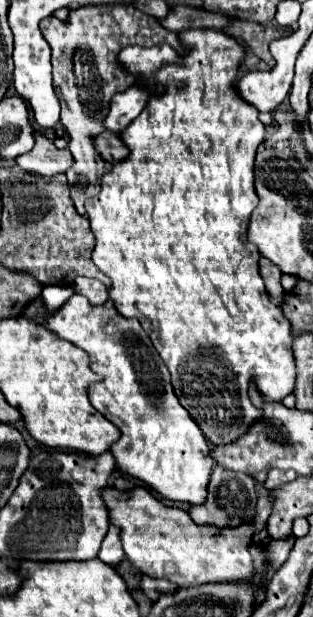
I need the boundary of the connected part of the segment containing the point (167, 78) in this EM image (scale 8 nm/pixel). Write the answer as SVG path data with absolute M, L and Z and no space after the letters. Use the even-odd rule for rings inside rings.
M188 28L178 34L178 40L182 48L186 48L186 54L178 54L172 50L172 46L162 44L162 46L152 46L152 48L142 48L142 46L126 46L118 54L118 64L120 70L132 74L136 78L136 84L144 86L150 90L150 98L146 108L138 118L130 122L126 130L120 132L120 140L126 144L130 154L112 164L108 172L102 176L100 184L100 194L92 198L92 202L86 202L86 216L90 220L90 228L96 236L96 248L92 252L94 264L112 280L110 288L110 300L116 304L116 310L122 316L128 318L138 318L146 334L150 336L154 348L158 350L160 358L168 366L172 374L172 386L174 392L180 400L180 404L188 410L188 414L196 420L200 430L204 432L206 440L210 444L228 444L240 438L248 426L262 416L258 408L252 406L248 398L248 382L256 380L258 390L266 400L282 400L290 392L294 392L294 380L296 380L296 368L294 368L294 356L292 356L292 332L290 332L290 322L282 314L282 310L270 300L264 280L260 276L260 252L254 244L246 240L246 228L252 210L258 204L258 194L254 190L254 156L258 146L264 142L264 124L258 118L258 110L248 104L236 90L236 78L240 64L246 58L246 46L240 44L234 36L228 36L220 30L202 30L202 28ZM158 86L164 88L162 94L156 94ZM202 356L216 356L216 360L224 362L192 362L194 358Z

